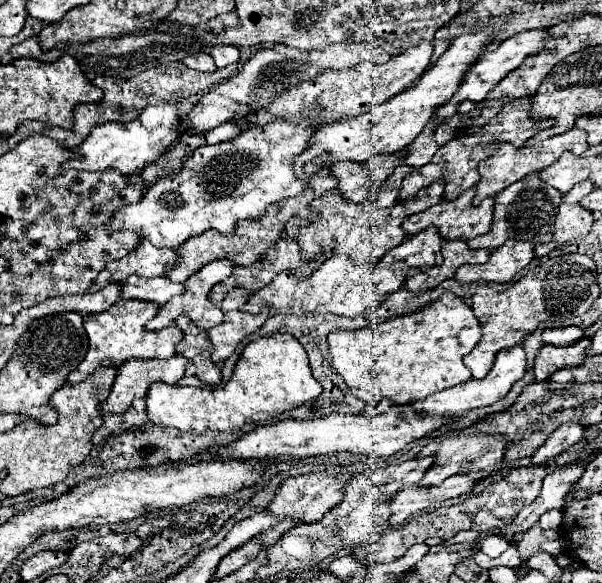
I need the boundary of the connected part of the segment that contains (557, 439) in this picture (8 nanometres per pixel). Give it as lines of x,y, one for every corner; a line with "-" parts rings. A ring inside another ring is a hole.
565,423
563,427
559,427
555,433
549,435
549,439
545,441
543,447
539,447
539,451
531,457
531,465
545,465
547,461
557,457
559,453
567,451
571,445
581,441
583,431
585,429
579,427
577,423

